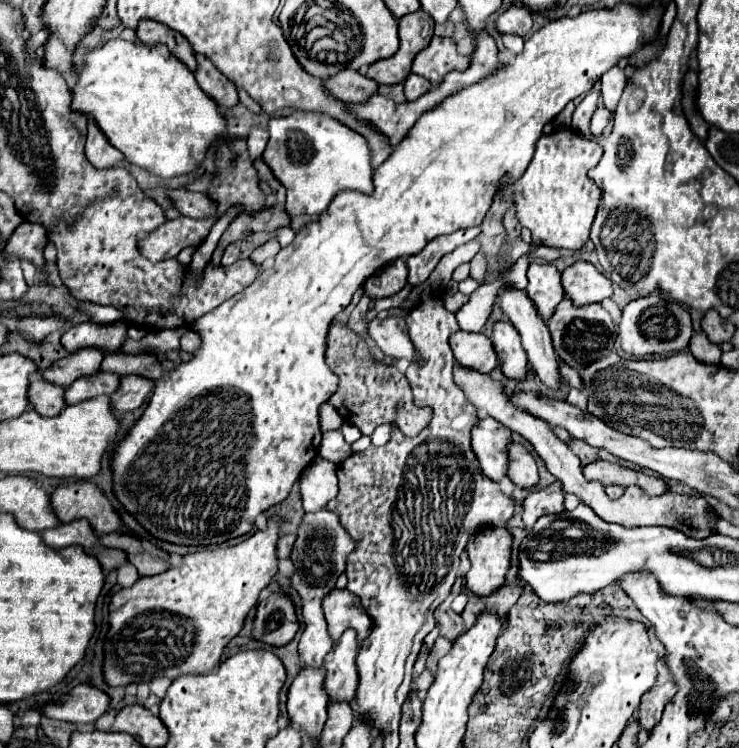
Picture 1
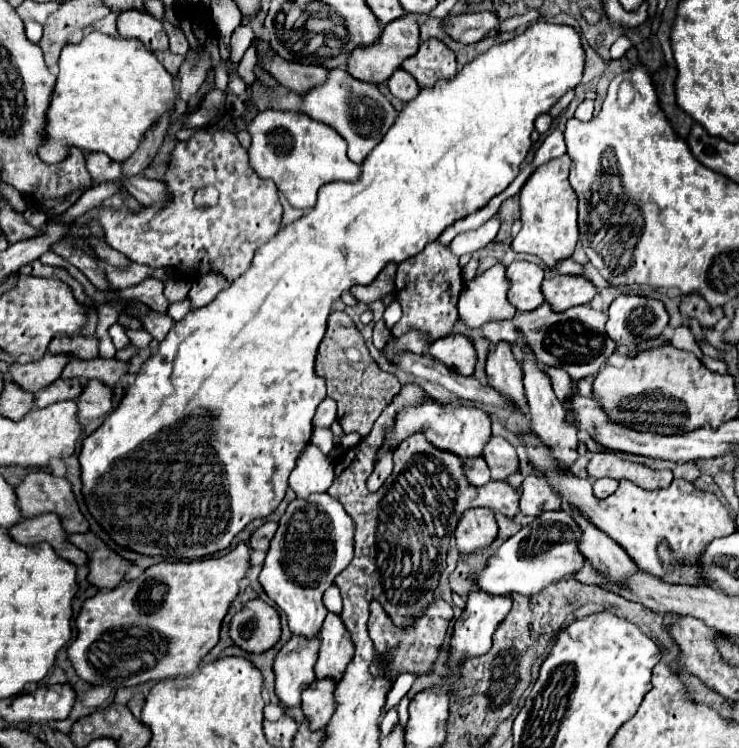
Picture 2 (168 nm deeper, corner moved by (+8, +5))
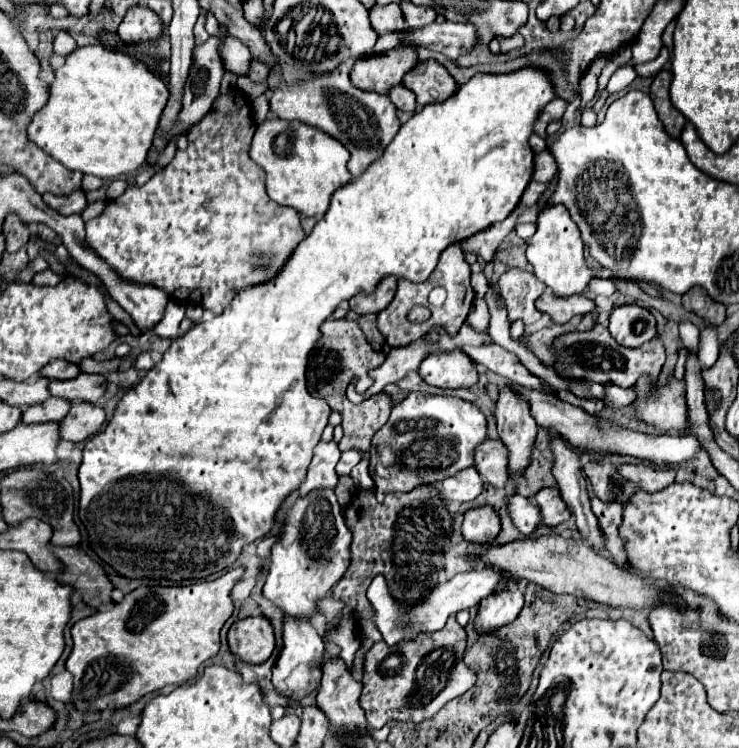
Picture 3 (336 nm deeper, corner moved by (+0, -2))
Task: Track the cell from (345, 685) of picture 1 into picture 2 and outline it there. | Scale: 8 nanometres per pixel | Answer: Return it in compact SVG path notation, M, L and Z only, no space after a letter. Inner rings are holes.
M319 678L313 680L303 696L301 696L301 708L305 712L305 716L311 722L311 730L319 730L327 726L327 720L331 720L337 702L335 702L335 688L337 688L337 680L335 678Z

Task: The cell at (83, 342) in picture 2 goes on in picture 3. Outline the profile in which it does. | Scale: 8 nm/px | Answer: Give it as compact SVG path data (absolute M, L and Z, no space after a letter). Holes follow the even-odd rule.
M55 361L55 363L47 363L47 367L43 367L39 375L45 379L75 379L79 375L79 367L71 363Z

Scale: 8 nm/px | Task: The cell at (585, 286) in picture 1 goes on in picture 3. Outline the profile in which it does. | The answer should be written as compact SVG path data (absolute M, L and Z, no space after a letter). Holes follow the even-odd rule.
M545 291L537 299L535 307L537 307L537 311L549 315L553 319L553 323L563 325L563 323L569 323L573 317L579 317L579 315L593 311L595 303L583 295L575 295L575 299L555 299L551 295L551 291Z

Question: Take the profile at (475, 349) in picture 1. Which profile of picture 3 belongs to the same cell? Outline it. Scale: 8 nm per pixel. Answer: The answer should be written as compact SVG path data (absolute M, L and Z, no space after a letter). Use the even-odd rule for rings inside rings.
M459 349L435 351L433 355L427 355L417 373L427 385L441 389L459 389L477 383L475 363Z

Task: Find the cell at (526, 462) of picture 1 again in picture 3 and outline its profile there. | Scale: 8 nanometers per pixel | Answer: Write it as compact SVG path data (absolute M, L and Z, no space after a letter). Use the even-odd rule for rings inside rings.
M485 439L475 449L473 467L493 487L505 487L507 483L507 449L495 439Z

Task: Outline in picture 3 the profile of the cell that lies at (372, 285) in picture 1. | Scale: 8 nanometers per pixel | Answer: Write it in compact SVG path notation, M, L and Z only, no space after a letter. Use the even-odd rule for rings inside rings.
M385 277L379 281L379 285L373 293L353 295L349 299L349 307L351 307L351 311L355 311L359 315L379 313L391 303L391 299L395 297L395 291L397 291L397 277Z

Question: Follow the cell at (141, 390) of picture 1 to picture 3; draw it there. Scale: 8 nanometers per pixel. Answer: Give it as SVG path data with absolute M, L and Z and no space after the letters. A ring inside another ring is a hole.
M71 403L71 411L59 423L59 435L65 441L79 443L101 431L105 411L91 403Z

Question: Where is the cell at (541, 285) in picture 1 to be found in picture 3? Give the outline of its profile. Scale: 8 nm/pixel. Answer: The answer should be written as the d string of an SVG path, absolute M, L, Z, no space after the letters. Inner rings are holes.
M507 269L497 281L497 289L507 305L509 323L521 319L525 325L531 325L541 319L539 311L535 311L535 301L545 291L545 287L533 273L521 269Z

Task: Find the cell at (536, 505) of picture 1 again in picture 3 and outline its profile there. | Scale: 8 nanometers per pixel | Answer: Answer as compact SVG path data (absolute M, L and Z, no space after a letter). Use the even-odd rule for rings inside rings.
M557 487L551 489L541 489L535 495L537 505L541 507L541 515L543 515L543 525L547 527L555 527L563 521L567 521L571 517L569 507L565 505L565 501L561 499L561 493Z

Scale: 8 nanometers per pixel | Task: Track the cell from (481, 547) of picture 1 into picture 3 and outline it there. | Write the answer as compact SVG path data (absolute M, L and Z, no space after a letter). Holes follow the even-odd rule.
M489 505L475 507L475 509L465 511L463 537L469 543L485 545L497 537L499 529L501 529L499 525L501 525L501 519L493 507L489 507Z

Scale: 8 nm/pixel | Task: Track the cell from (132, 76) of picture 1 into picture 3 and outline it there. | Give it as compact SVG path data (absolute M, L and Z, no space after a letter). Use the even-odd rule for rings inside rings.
M103 45L79 47L69 53L65 65L55 71L55 81L49 85L45 107L41 107L27 125L27 139L71 171L113 179L117 175L137 171L145 163L167 99L169 93L165 81L153 75L139 59L105 49Z

